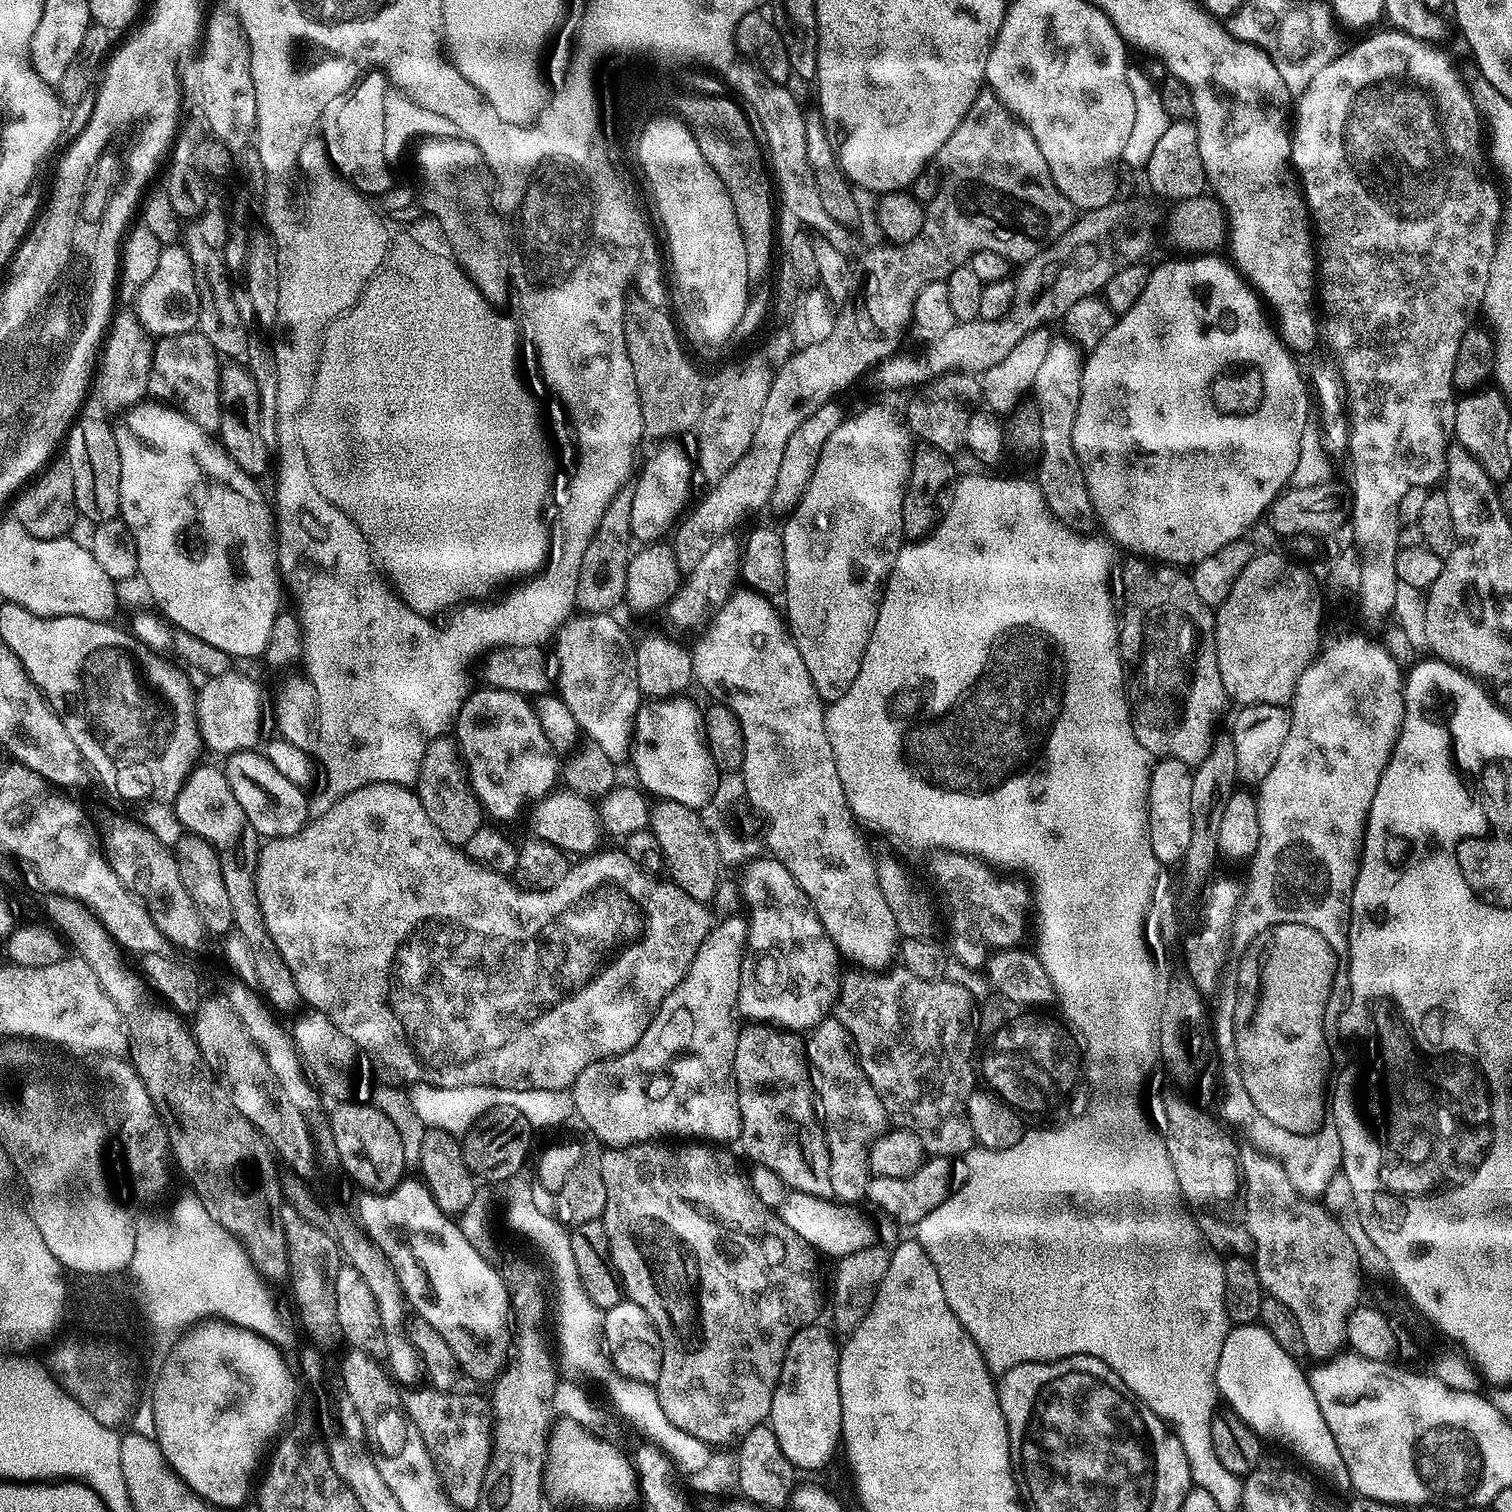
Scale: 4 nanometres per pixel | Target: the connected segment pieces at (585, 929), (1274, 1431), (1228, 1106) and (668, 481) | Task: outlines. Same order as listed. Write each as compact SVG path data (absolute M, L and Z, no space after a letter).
M367 784L350 794L346 794L340 800L331 801L324 811L315 818L309 819L302 830L293 836L277 836L268 838L260 845L260 857L256 863L256 889L258 890L258 900L262 906L262 918L270 938L274 938L274 946L278 946L278 954L290 966L290 974L294 974L296 988L300 992L300 999L309 1009L320 1012L323 1016L328 1016L350 1042L356 1044L361 1053L364 1052L373 1060L373 1065L380 1064L378 1076L381 1081L389 1085L411 1086L414 1084L429 1084L431 1088L461 1088L462 1086L494 1086L502 1090L562 1090L571 1089L575 1079L578 1078L582 1070L591 1063L599 1060L610 1059L614 1056L621 1056L626 1050L630 1050L642 1038L642 1034L650 1026L650 1022L656 1016L656 1011L662 1006L666 994L682 982L682 978L690 970L690 962L694 962L694 954L698 954L698 946L710 934L714 923L714 917L708 913L709 905L703 900L695 900L686 890L682 890L673 884L671 879L656 880L653 873L643 872L637 864L622 850L616 852L597 851L595 854L585 855L583 858L571 865L568 873L550 890L541 892L530 892L526 888L517 886L505 873L495 872L489 868L484 868L481 864L475 864L466 853L463 847L456 847L442 836L442 832L430 822L429 815L422 808L417 793L411 787L402 784Z
M1259 1323L1235 1325L1226 1342L1222 1342L1222 1354L1216 1363L1216 1391L1257 1436L1285 1444L1313 1468L1313 1473L1321 1472L1330 1483L1347 1489L1350 1474L1346 1462L1342 1462L1338 1442L1334 1442L1334 1434L1330 1434L1330 1426L1326 1426L1326 1418L1318 1410L1318 1398L1314 1398L1308 1372L1296 1364L1297 1357L1286 1354Z
M1232 1082L1224 1096L1224 1116L1223 1119L1233 1129L1264 1128L1265 1134L1272 1139L1271 1158L1284 1167L1297 1195L1303 1198L1323 1197L1330 1178L1334 1178L1334 1174L1341 1171L1342 1142L1338 1138L1338 1126L1330 1118L1325 1118L1320 1125L1308 1128L1275 1124L1259 1112L1254 1102L1250 1102L1250 1094L1246 1094L1246 1090L1238 1082Z
M674 438L661 441L656 446L656 452L645 462L644 466L643 464L641 465L635 477L632 486L634 488L634 499L631 502L631 532L633 539L637 543L655 543L663 539L663 535L673 529L673 526L679 521L679 518L687 509L686 504L692 490L692 470L694 474L694 462L693 459L691 462L685 450L677 442L678 440Z

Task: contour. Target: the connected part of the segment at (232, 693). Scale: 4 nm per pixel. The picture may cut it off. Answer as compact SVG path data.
M235 670L207 677L203 683L196 697L196 720L200 723L203 747L221 754L259 749L260 735L264 732L263 690L250 677Z

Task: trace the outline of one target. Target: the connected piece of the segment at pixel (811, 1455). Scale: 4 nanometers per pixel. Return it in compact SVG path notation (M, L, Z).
M817 1322L806 1326L790 1338L768 1415L782 1454L801 1473L826 1467L842 1444L842 1398L838 1390L841 1345L838 1340L836 1344L837 1337L822 1325Z

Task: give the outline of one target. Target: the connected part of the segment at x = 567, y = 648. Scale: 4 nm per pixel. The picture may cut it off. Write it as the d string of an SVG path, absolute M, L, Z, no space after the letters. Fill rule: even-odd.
M605 614L569 619L555 637L554 644L557 644L556 656L560 659L560 689L558 689L560 699L566 702L570 714L574 714L574 722L578 722L581 733L587 739L598 742L606 758L621 762L620 760L629 759L632 750L634 721L642 697L636 681L636 665L630 655L630 644L628 648L628 636L616 618L615 615Z

